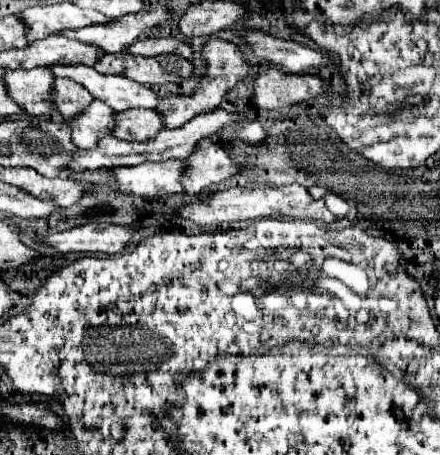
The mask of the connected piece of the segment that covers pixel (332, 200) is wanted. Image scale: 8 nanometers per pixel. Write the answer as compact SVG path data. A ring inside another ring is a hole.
M311 188L309 192L311 192L313 198L321 198L321 200L325 200L325 206L327 206L335 216L343 218L343 216L347 214L349 206L347 206L347 202L345 202L339 194L333 194L333 192L325 190L325 188Z

